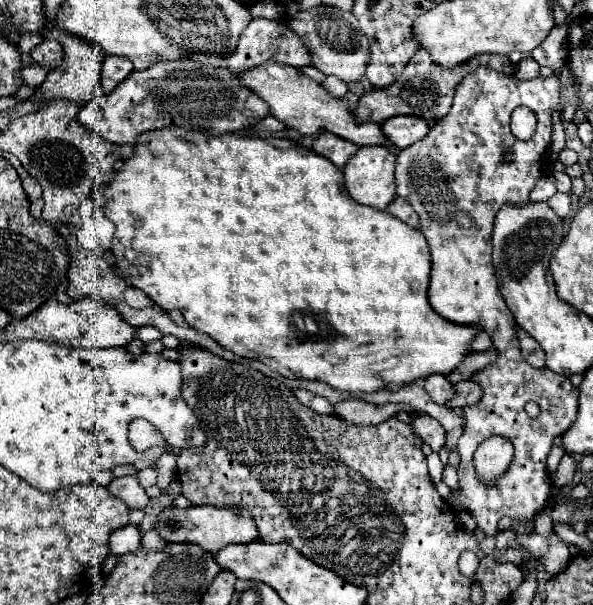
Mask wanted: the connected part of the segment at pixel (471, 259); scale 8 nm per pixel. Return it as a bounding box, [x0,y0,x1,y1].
[395,66,577,538]

